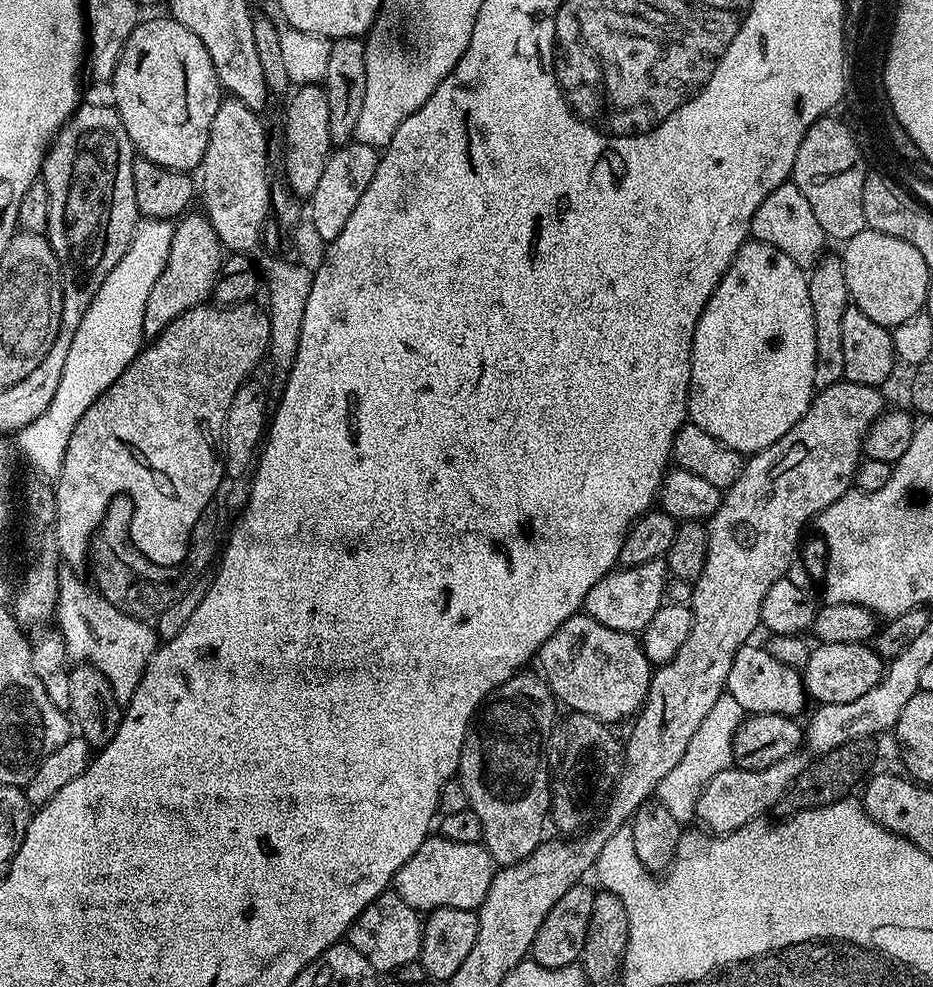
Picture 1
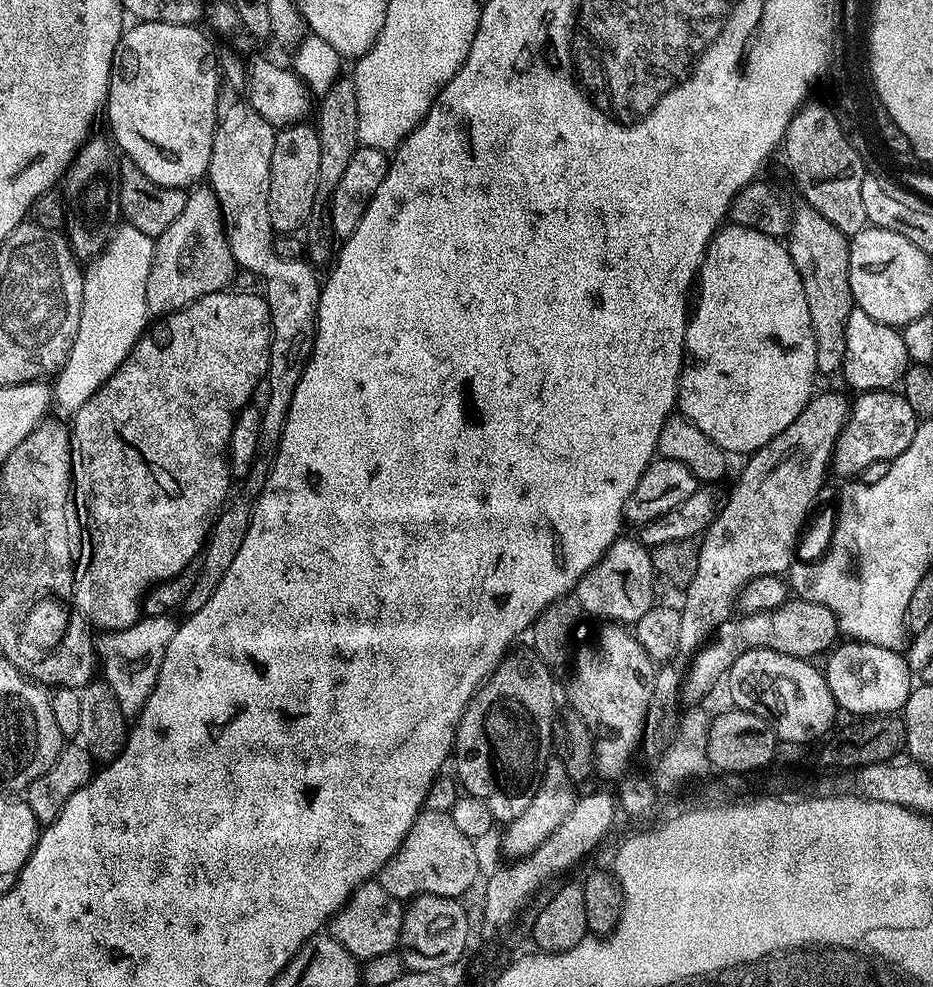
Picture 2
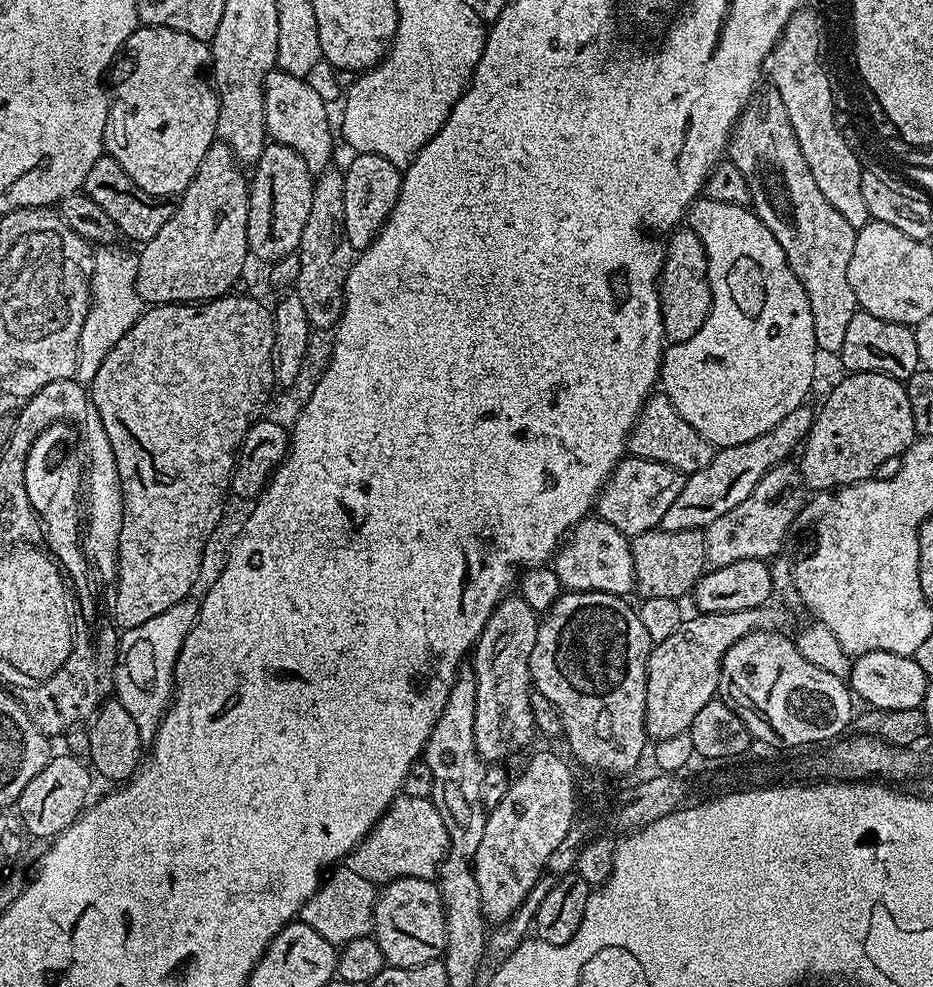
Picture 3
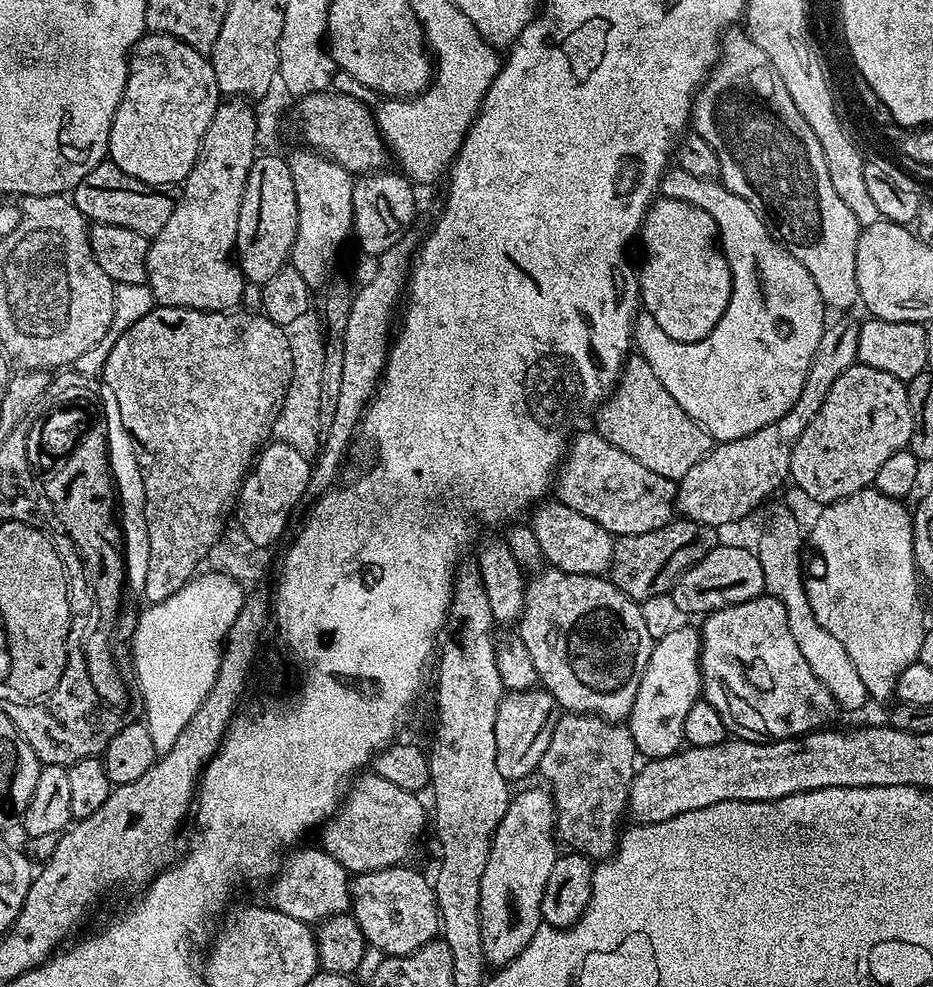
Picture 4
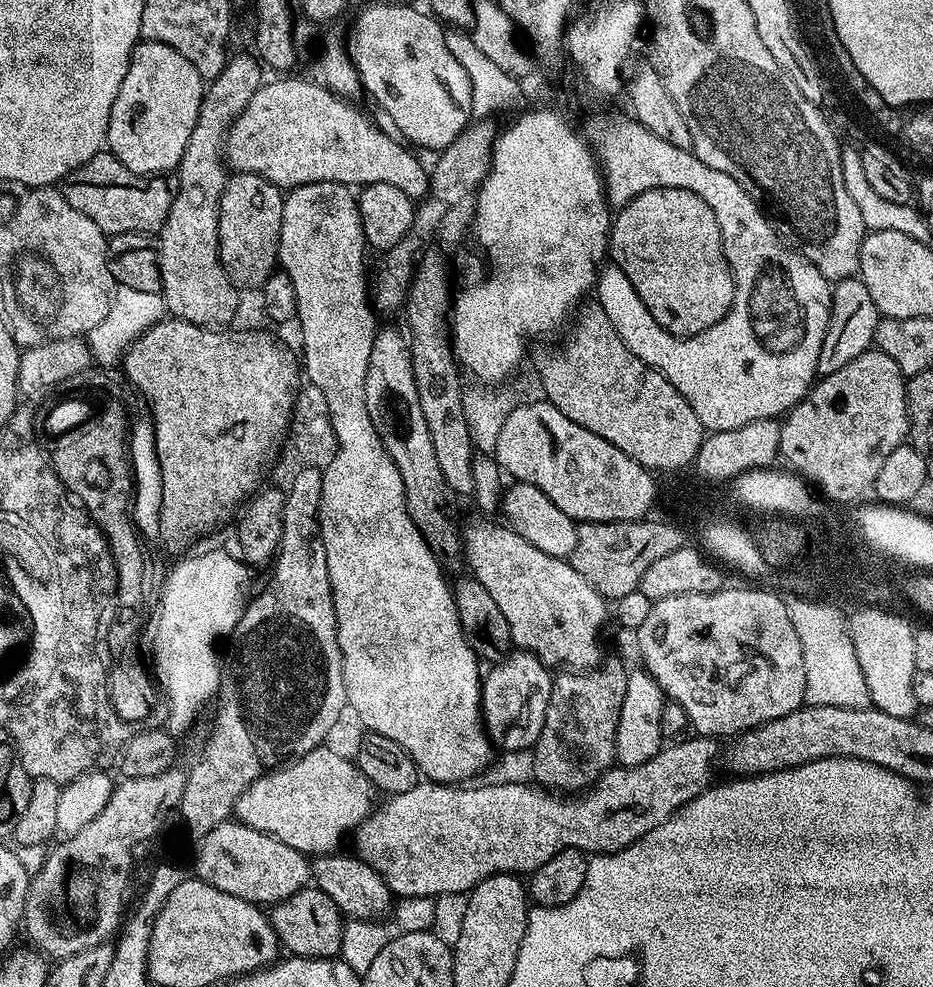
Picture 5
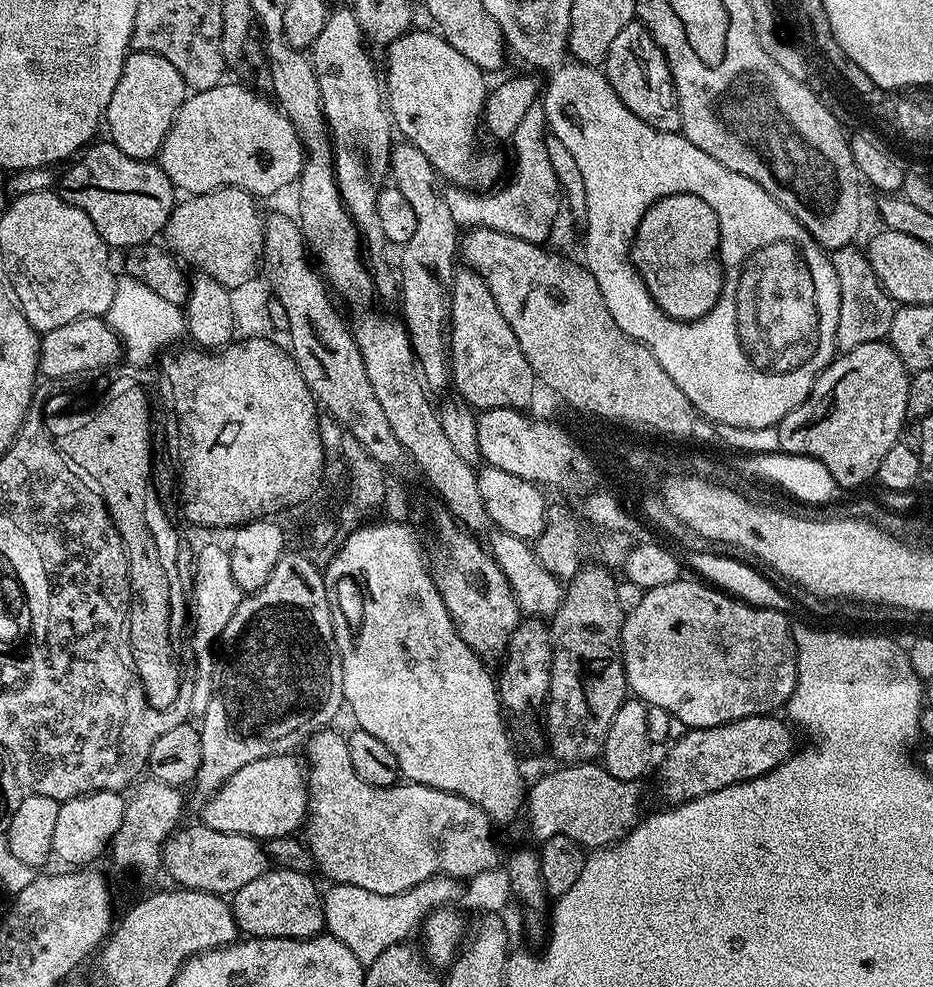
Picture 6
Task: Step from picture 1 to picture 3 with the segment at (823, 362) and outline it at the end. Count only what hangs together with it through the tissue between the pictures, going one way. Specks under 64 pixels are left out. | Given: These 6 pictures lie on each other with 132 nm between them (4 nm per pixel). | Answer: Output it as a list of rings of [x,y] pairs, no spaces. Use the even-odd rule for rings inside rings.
[[[775,90],[767,91],[761,91],[753,96],[744,113],[737,118],[732,136],[728,139],[726,156],[734,166],[738,166],[742,178],[746,178],[746,186],[752,199],[750,205],[752,211],[768,227],[770,234],[778,238],[778,246],[782,246],[790,270],[794,270],[798,282],[802,282],[806,290],[806,298],[814,314],[814,338],[817,349],[821,353],[839,354],[842,342],[846,339],[846,330],[850,326],[850,318],[854,318],[858,310],[848,277],[850,254],[854,254],[858,230],[850,226],[850,222],[846,222],[846,218],[842,218],[842,214],[838,214],[838,210],[834,210],[830,202],[826,202],[822,190],[818,190],[814,174],[810,174],[810,166],[806,166],[806,158],[802,158],[802,146],[798,146],[798,138],[794,138],[794,130],[790,126],[786,106],[782,106],[782,98]]]

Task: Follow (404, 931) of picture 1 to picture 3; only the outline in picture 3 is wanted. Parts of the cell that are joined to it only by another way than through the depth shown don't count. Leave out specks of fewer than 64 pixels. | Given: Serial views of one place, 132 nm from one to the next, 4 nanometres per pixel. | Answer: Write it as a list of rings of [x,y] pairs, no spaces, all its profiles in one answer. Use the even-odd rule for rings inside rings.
[[[346,866],[333,867],[319,890],[300,907],[299,923],[310,926],[310,930],[318,930],[326,942],[343,946],[372,932],[377,895],[377,885],[354,874],[354,870]]]

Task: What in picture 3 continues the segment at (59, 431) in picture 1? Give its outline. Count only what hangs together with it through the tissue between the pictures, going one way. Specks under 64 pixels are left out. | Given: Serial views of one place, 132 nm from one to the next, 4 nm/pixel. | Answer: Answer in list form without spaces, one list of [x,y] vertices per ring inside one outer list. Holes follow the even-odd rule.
[[[97,247],[90,260],[90,303],[80,335],[80,353],[75,374],[75,379],[85,386],[91,385],[106,354],[110,354],[118,338],[122,338],[122,334],[126,334],[126,330],[138,322],[142,311],[142,301],[136,289],[137,253],[127,252],[120,247]]]

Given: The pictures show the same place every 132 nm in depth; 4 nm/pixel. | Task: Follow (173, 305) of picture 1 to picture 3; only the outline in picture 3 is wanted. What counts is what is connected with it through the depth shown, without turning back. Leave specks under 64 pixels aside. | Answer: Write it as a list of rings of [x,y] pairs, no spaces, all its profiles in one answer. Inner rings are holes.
[[[217,142],[210,146],[210,150],[206,150],[206,158],[202,158],[202,166],[198,166],[198,174],[194,174],[194,178],[190,182],[190,186],[186,186],[186,190],[180,193],[178,203],[175,205],[170,222],[166,222],[166,226],[162,226],[162,230],[158,230],[158,234],[154,234],[154,238],[143,241],[142,247],[139,249],[138,259],[136,261],[136,289],[140,295],[141,301],[145,305],[155,306],[158,304],[191,304],[193,302],[207,302],[217,300],[220,296],[229,295],[233,291],[232,288],[236,284],[236,279],[244,272],[244,263],[250,260],[248,251],[248,189],[250,187],[249,177],[246,175],[245,169],[242,167],[236,155],[231,152],[228,145],[223,142]]]

